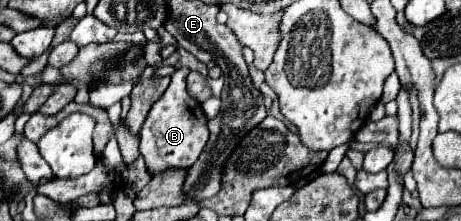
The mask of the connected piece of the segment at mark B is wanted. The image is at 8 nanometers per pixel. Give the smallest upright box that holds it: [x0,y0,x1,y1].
[140,66,208,174]

